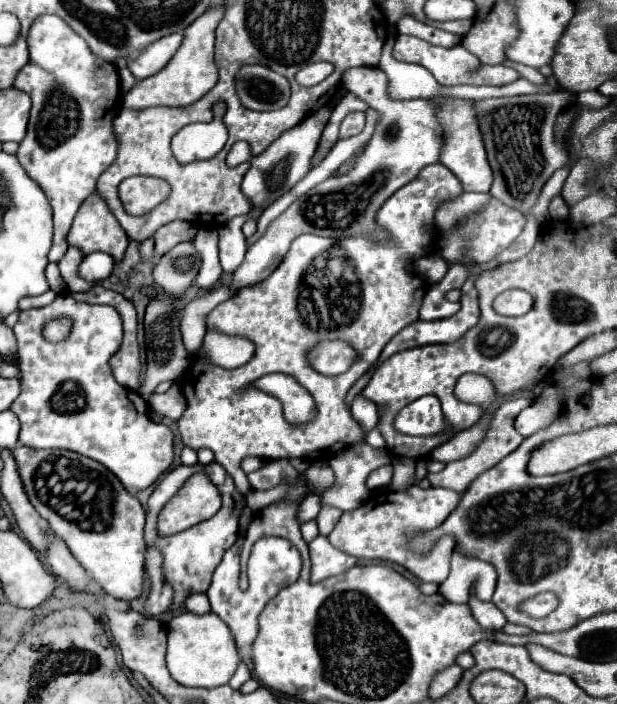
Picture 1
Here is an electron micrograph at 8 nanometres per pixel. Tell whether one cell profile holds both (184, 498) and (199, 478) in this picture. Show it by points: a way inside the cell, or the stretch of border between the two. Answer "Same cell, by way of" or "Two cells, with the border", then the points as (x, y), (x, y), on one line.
Same cell, by way of (194, 488)

